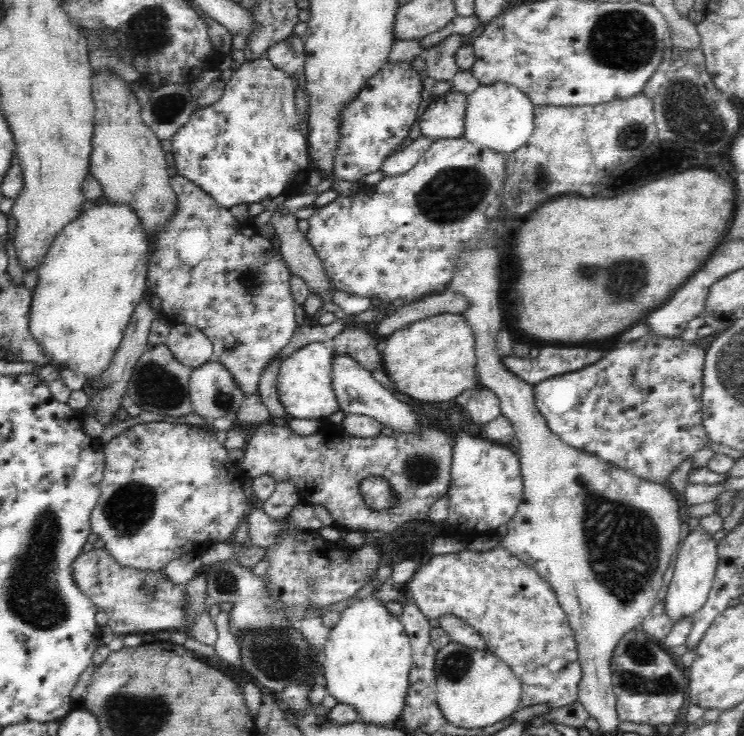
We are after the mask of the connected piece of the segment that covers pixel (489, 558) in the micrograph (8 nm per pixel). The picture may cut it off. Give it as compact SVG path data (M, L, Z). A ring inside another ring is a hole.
M501 544L486 552L465 548L462 552L433 556L416 570L407 582L407 588L428 620L452 614L475 628L488 650L506 662L518 677L522 688L520 707L548 704L550 709L558 709L577 702L582 667L578 663L577 642L565 610L558 603L550 583Z

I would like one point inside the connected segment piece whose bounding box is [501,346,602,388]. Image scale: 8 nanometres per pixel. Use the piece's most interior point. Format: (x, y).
(551, 362)

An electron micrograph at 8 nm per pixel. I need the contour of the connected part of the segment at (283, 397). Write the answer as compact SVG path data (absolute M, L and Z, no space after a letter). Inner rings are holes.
M313 342L297 349L281 362L277 377L277 397L290 417L324 421L340 410L332 389L333 352L329 343Z

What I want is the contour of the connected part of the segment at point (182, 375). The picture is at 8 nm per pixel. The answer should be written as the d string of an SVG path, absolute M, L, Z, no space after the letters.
M166 343L148 348L135 364L130 383L125 394L127 405L136 404L142 412L154 412L160 416L186 416L192 414L189 395L189 379L193 370L174 358Z

